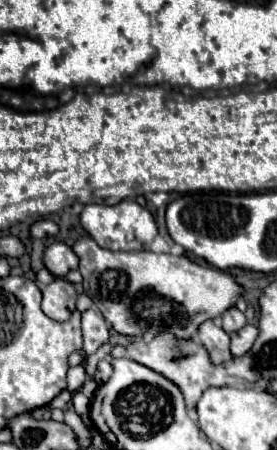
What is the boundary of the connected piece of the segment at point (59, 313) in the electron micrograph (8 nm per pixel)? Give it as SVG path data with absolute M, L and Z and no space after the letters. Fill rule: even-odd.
M61 277L55 279L55 283L43 287L43 313L59 323L67 321L71 313L75 311L77 291L73 285Z

